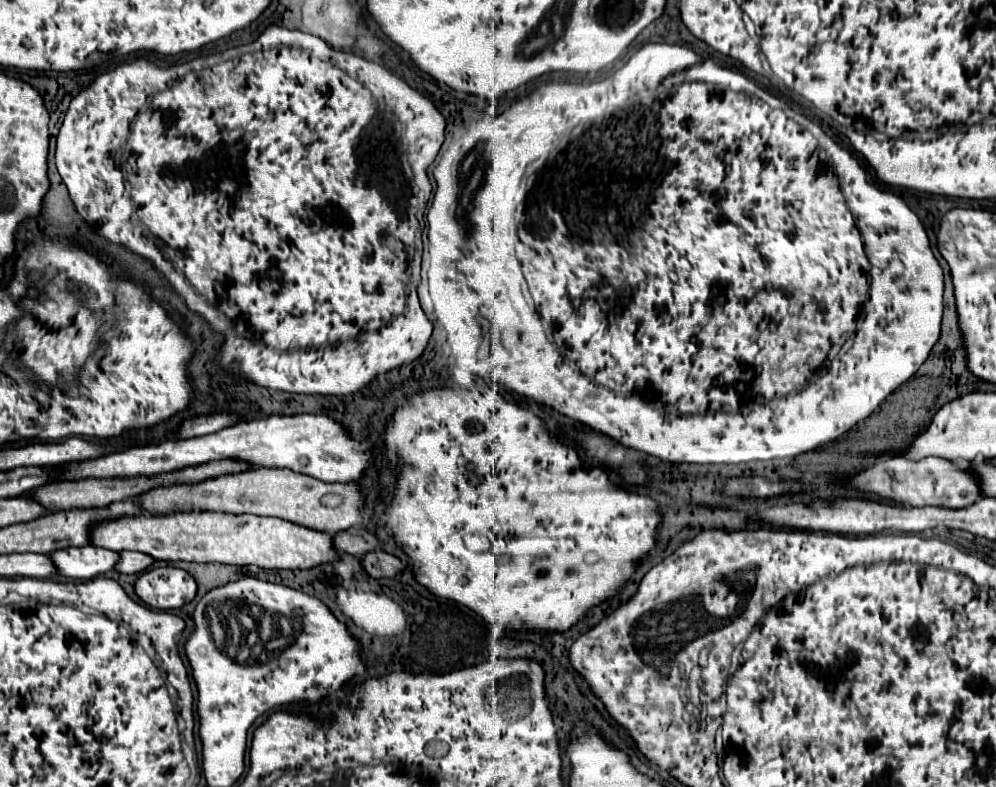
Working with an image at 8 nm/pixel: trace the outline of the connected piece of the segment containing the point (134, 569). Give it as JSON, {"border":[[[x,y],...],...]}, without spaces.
{"border":[[[120,552],[120,560],[118,560],[118,566],[114,566],[114,570],[122,574],[138,574],[146,570],[152,562],[154,558],[142,552]]]}

